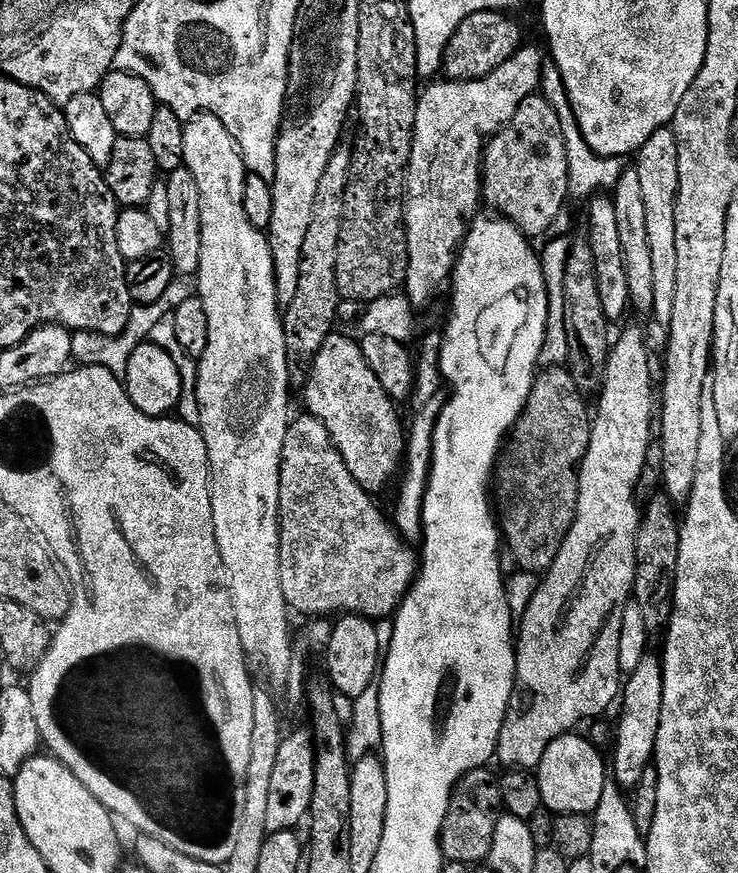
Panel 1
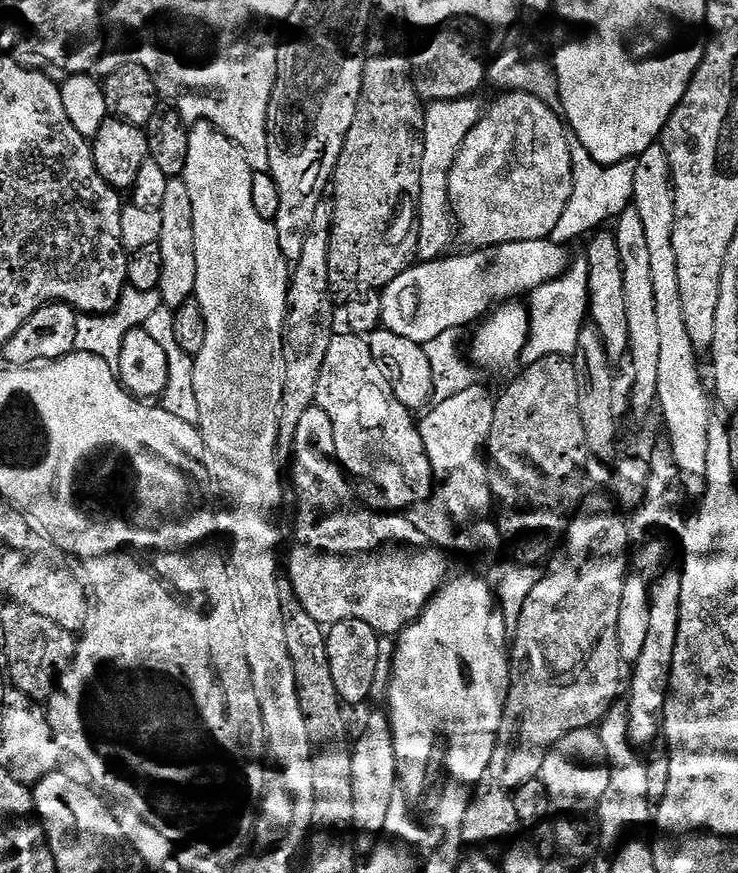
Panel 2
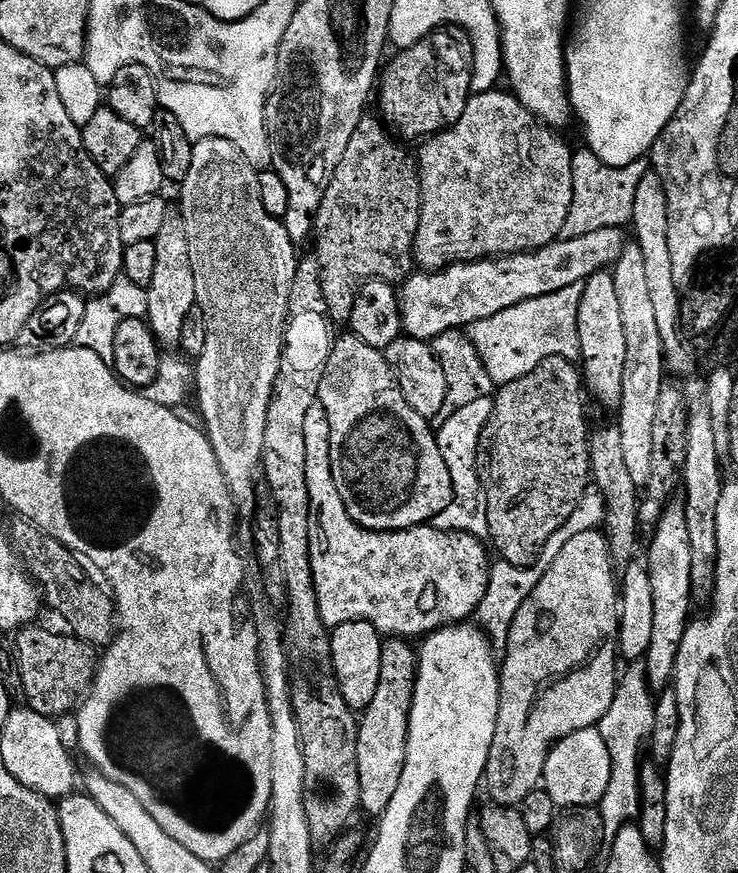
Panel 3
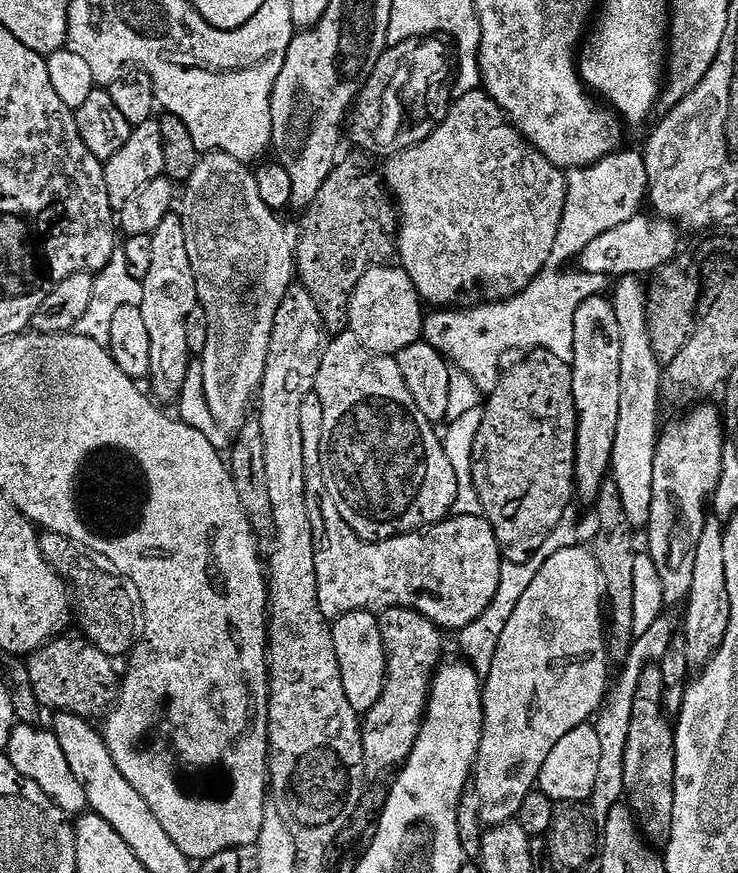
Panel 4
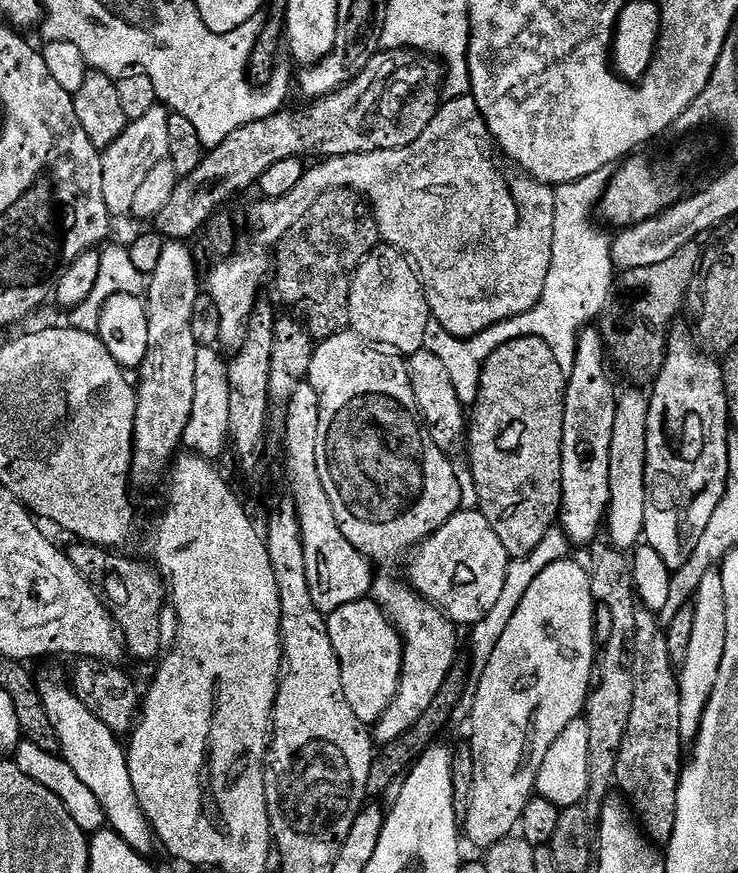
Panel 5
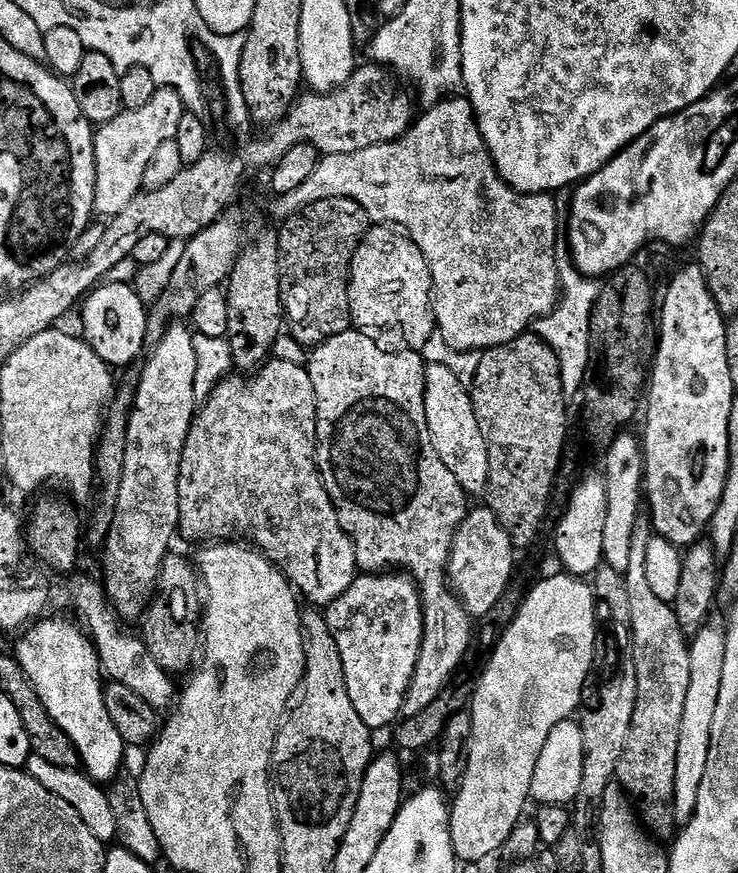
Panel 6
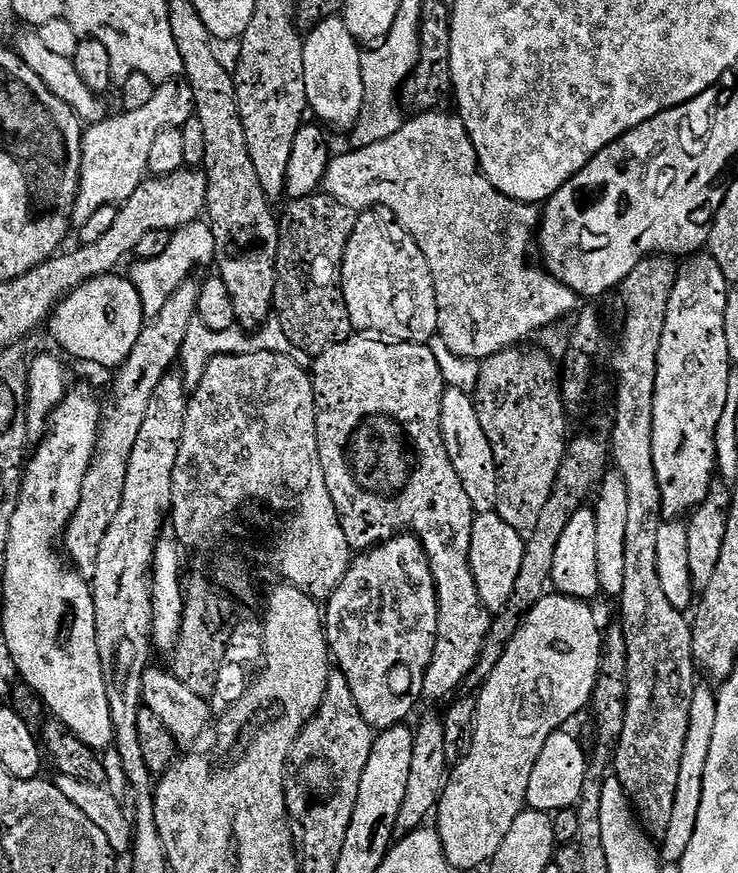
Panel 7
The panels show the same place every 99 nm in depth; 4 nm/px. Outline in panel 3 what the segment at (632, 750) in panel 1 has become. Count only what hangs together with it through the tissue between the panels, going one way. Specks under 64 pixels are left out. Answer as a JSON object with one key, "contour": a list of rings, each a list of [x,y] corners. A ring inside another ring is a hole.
{"contour":[[[673,498],[668,501],[660,521],[654,525],[652,541],[648,544],[646,563],[650,574],[650,586],[654,590],[654,634],[650,634],[650,646],[647,656],[643,657],[646,664],[648,684],[653,693],[659,694],[673,683],[678,662],[678,650],[682,646],[682,638],[688,629],[690,617],[693,615],[692,603],[692,555],[690,554],[690,529],[686,526],[686,506],[683,499]]]}

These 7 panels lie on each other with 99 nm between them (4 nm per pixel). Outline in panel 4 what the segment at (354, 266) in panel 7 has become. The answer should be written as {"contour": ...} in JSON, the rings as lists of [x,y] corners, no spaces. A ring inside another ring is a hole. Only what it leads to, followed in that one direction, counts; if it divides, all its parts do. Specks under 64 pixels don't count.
{"contour":[[[377,266],[362,274],[358,286],[352,291],[352,301],[348,307],[348,326],[368,352],[395,357],[396,353],[423,337],[426,308],[414,282],[410,282],[403,267],[392,267]]]}

